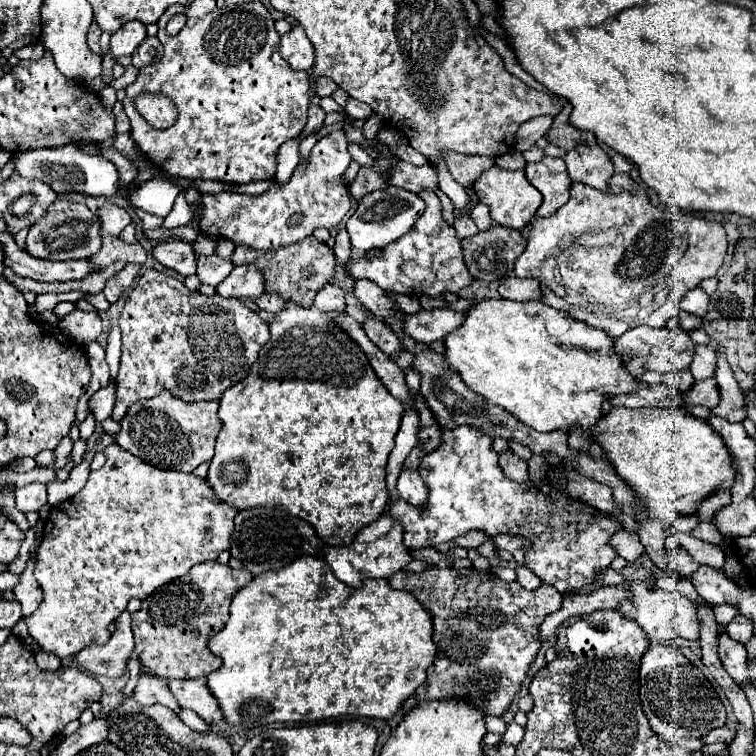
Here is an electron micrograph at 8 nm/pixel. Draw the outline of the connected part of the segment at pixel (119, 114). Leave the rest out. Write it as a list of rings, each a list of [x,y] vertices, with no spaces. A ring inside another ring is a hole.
[[[120,100],[114,104],[113,112],[116,118],[116,133],[122,134],[129,132],[130,129],[126,129],[126,114]]]

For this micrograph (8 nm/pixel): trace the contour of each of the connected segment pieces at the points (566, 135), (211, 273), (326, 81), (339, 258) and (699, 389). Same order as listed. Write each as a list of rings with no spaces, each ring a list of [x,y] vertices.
[[[564,104],[562,112],[554,118],[550,130],[546,132],[548,140],[554,146],[560,146],[564,150],[572,150],[578,144],[596,144],[598,140],[592,132],[582,132],[582,130],[570,126],[570,112],[572,112],[572,106]]]
[[[204,256],[204,258],[198,258],[198,270],[196,270],[196,276],[200,278],[202,284],[210,284],[210,286],[218,286],[228,274],[230,270],[234,268],[232,262],[224,260],[224,258],[218,258],[218,256]]]
[[[320,76],[318,78],[318,90],[316,90],[316,94],[320,94],[320,96],[332,96],[332,92],[338,88],[330,78],[326,78],[326,76]]]
[[[340,230],[338,236],[336,236],[336,244],[334,244],[334,254],[336,254],[336,264],[338,266],[346,266],[348,260],[350,260],[350,238],[348,238],[348,232],[346,230]]]
[[[714,378],[710,380],[700,380],[694,382],[692,388],[684,394],[680,394],[684,400],[684,406],[706,406],[706,408],[714,408],[718,404],[718,388],[714,384]]]

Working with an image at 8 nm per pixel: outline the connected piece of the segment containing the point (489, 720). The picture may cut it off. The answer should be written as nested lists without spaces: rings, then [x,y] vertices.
[[[486,716],[484,722],[486,722],[486,730],[488,730],[488,732],[496,732],[496,734],[504,734],[504,732],[506,732],[506,724],[504,724],[502,718]]]

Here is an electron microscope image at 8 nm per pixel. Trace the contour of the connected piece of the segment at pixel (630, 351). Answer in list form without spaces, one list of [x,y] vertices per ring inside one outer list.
[[[636,326],[628,332],[624,332],[620,338],[616,338],[614,344],[614,352],[618,354],[618,358],[622,360],[624,368],[634,376],[640,378],[646,372],[660,372],[660,374],[668,374],[668,372],[676,372],[676,370],[686,370],[692,362],[692,352],[694,342],[690,340],[688,332],[676,328],[648,328],[648,326]]]

